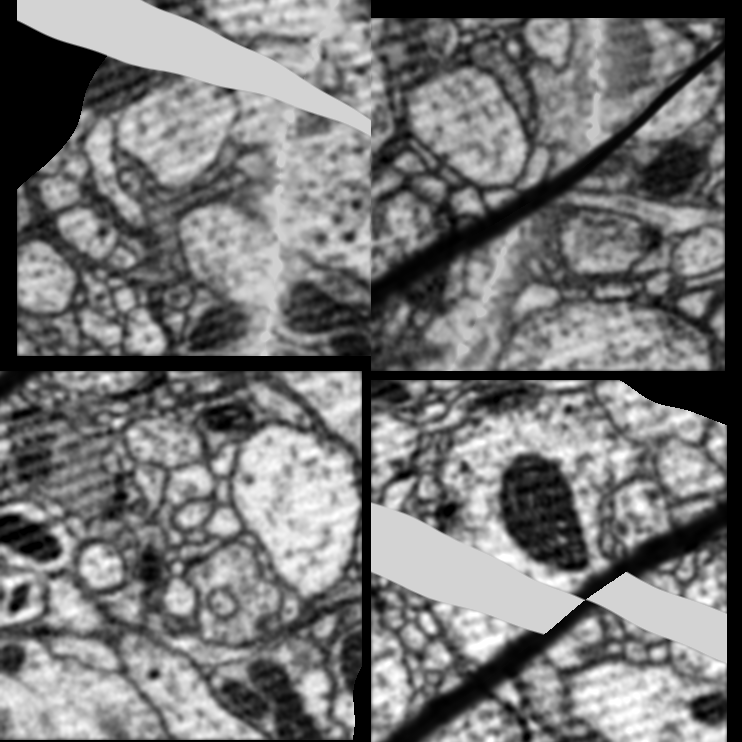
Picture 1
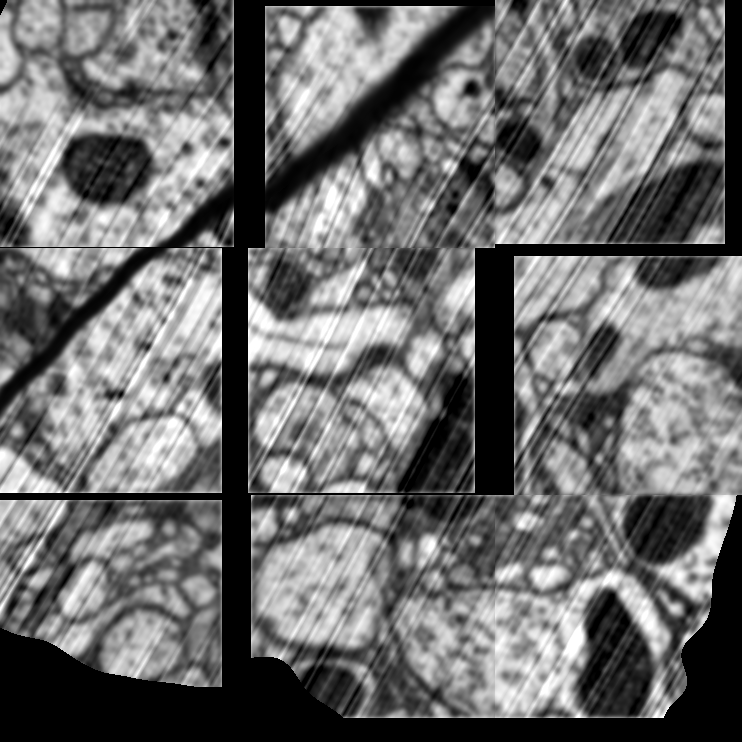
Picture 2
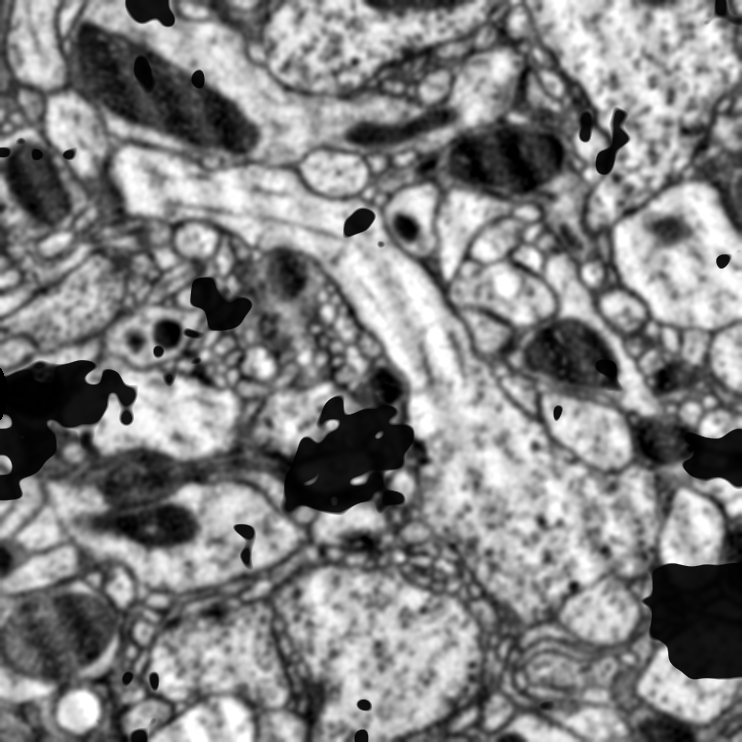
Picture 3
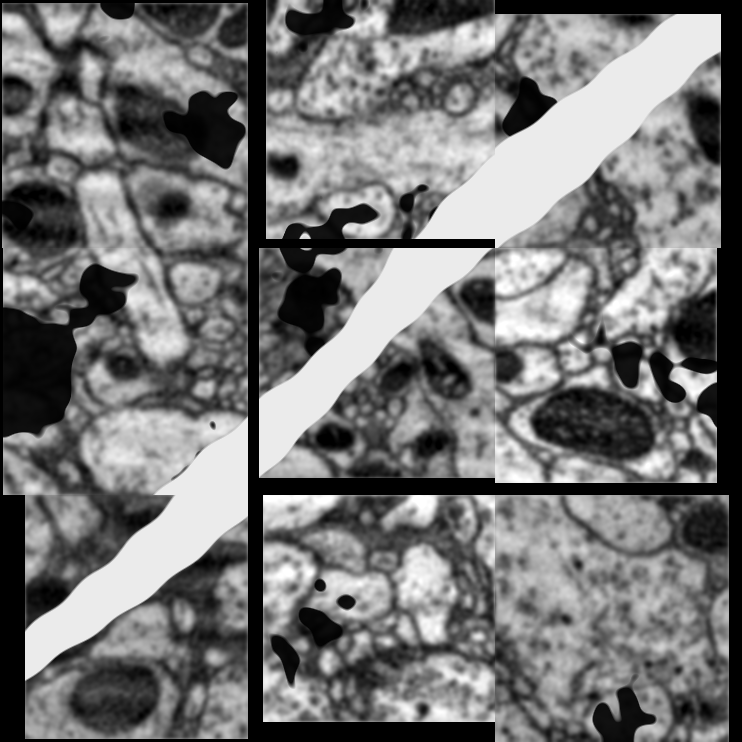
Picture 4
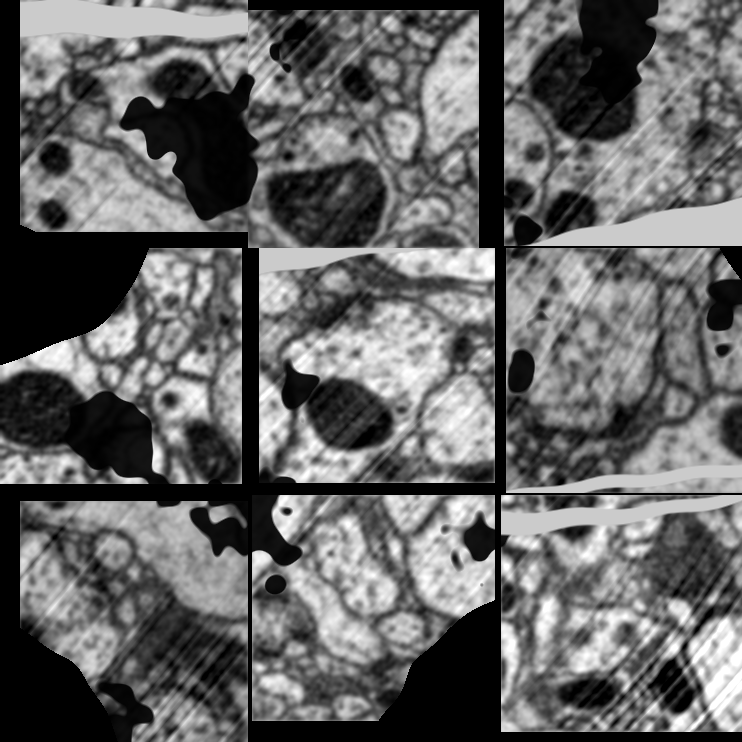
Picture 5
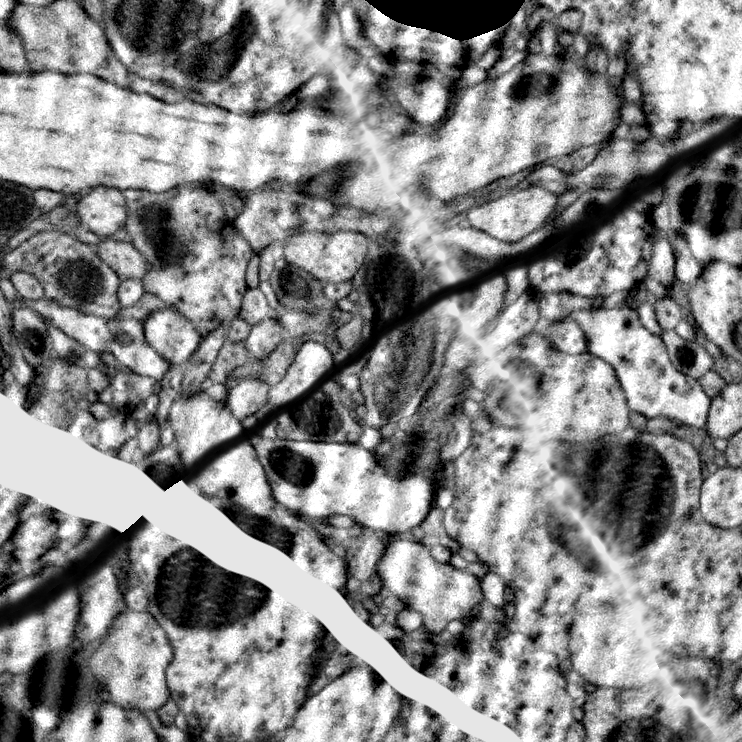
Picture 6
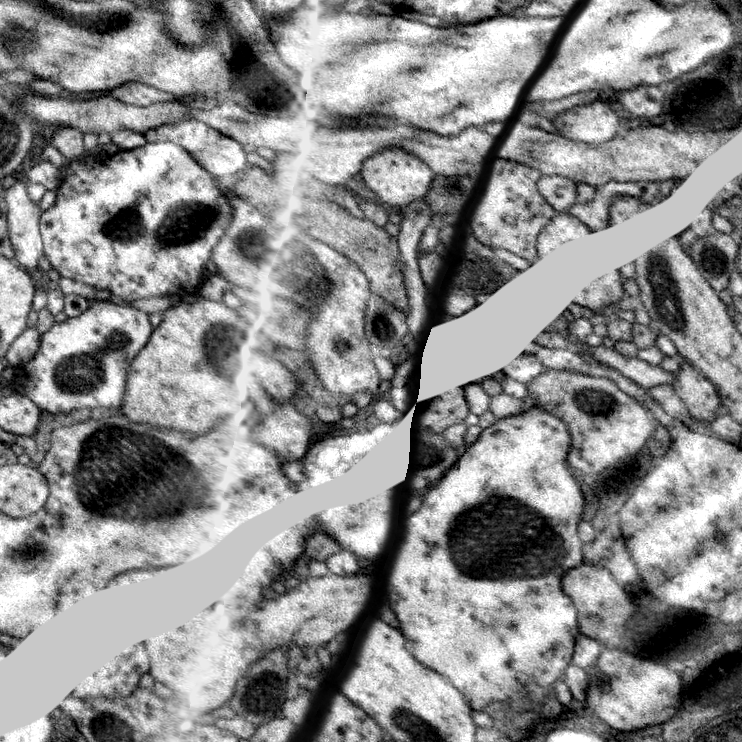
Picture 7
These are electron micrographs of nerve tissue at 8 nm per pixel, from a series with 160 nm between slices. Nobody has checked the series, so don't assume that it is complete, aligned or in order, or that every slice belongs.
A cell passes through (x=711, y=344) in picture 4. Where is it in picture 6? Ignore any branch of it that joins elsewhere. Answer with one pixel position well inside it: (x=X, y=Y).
(x=725, y=216)

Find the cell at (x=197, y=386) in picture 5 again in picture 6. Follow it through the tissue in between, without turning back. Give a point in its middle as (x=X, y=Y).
(x=565, y=336)

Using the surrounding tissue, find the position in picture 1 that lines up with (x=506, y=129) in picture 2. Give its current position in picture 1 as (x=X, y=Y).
(x=168, y=573)

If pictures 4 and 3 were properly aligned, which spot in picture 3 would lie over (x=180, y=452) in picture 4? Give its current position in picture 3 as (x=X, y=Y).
(x=182, y=418)

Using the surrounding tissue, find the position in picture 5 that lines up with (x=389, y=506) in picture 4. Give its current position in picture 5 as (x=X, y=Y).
(x=706, y=599)

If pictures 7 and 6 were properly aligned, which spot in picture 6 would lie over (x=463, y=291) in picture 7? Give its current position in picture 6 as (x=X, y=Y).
(x=248, y=387)

